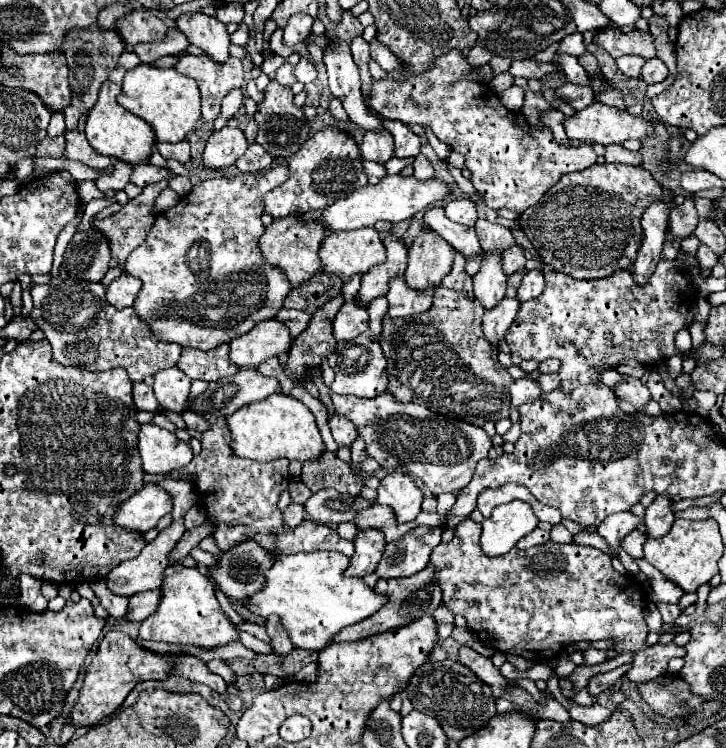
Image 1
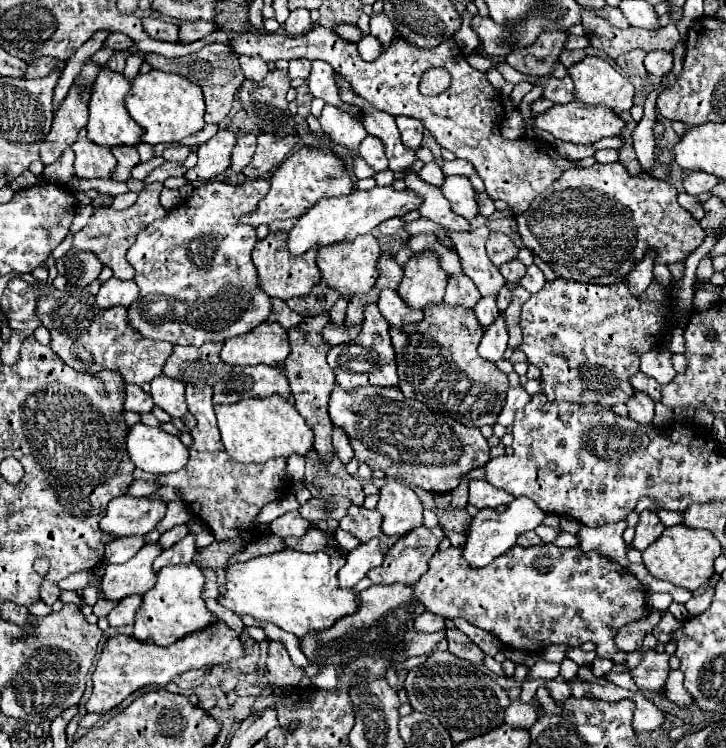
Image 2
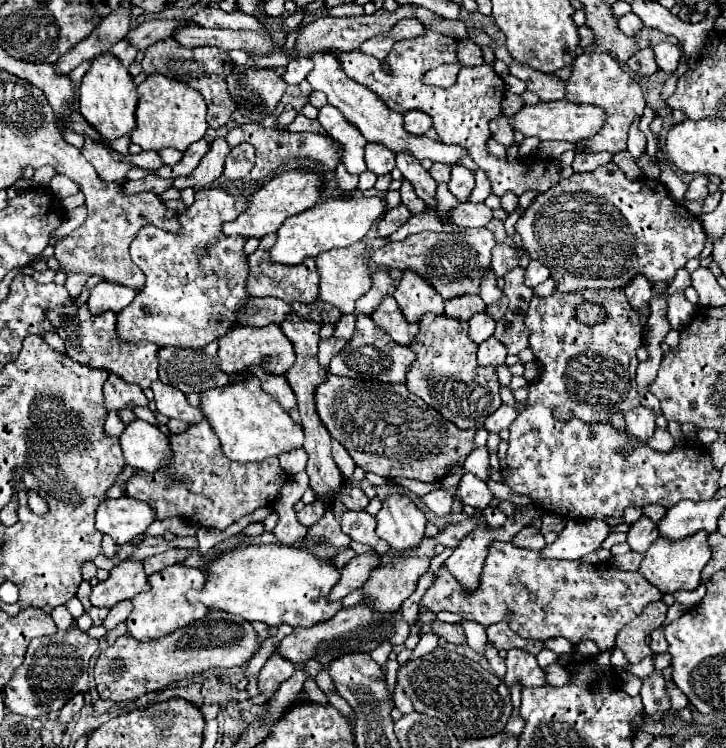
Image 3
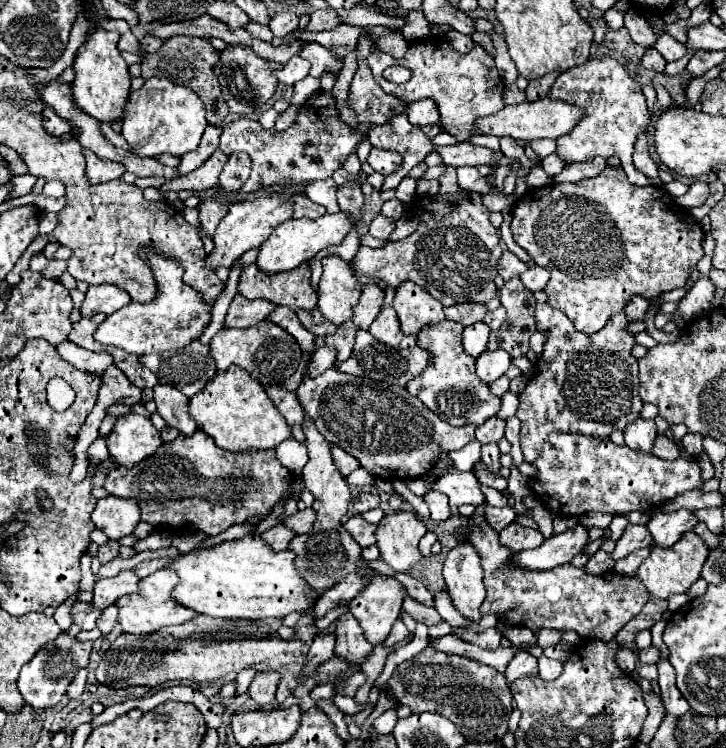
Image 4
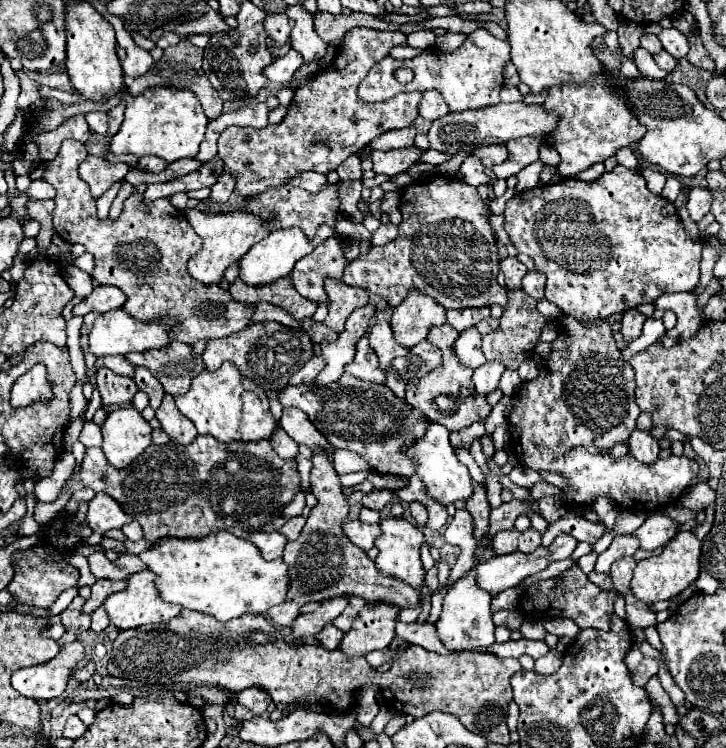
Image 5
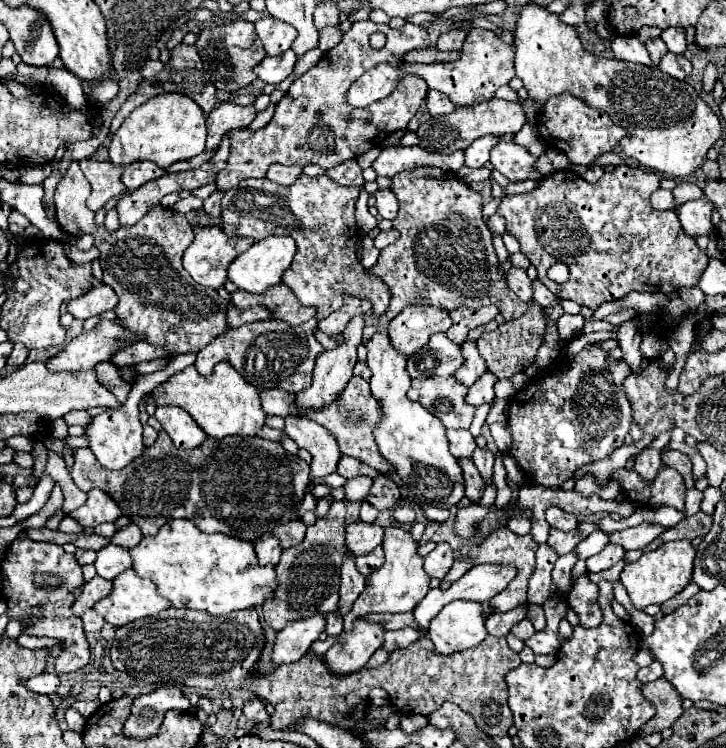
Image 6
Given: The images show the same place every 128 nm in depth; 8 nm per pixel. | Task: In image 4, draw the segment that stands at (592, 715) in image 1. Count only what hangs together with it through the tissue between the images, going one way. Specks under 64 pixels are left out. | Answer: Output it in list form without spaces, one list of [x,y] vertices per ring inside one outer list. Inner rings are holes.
[[[516,652],[516,656],[506,668],[508,684],[512,684],[516,678],[526,676],[526,674],[538,674],[538,660],[528,652]]]

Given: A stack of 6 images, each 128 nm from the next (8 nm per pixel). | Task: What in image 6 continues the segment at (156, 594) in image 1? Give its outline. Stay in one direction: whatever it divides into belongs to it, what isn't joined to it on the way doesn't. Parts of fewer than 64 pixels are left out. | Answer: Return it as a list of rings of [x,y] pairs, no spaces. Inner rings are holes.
[[[88,610],[82,616],[82,622],[84,622],[84,630],[86,632],[100,632],[102,630],[102,624],[104,624],[104,618],[100,614],[96,614],[94,610]]]

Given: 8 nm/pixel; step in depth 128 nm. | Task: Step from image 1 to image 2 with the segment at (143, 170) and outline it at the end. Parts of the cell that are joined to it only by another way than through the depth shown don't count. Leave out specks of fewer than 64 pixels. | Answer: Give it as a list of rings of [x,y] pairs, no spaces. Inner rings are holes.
[[[190,152],[190,156],[184,162],[164,162],[162,166],[158,166],[156,170],[152,170],[146,178],[144,184],[152,184],[152,182],[164,182],[170,176],[184,176],[186,170],[196,166],[196,152]]]

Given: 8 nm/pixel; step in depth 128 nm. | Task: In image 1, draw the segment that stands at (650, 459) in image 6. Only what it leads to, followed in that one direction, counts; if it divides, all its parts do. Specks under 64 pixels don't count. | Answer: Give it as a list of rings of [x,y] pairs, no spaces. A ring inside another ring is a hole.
[[[626,378],[624,382],[616,384],[616,392],[622,400],[630,402],[638,412],[644,410],[644,406],[652,400],[650,390],[638,378]]]

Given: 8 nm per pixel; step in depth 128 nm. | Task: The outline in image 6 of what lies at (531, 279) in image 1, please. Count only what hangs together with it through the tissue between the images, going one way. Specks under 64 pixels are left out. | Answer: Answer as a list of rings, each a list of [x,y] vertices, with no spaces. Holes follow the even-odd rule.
[[[536,280],[534,282],[534,302],[540,304],[542,308],[548,308],[548,306],[556,306],[558,298],[540,280]]]

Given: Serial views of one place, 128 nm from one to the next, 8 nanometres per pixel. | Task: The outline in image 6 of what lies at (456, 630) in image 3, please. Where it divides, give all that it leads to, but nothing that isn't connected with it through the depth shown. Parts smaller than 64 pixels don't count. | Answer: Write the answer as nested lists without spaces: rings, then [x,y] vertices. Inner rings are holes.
[[[332,502],[330,512],[316,520],[314,526],[308,526],[302,544],[288,548],[282,552],[282,558],[276,566],[278,586],[272,598],[262,604],[262,616],[268,628],[280,630],[292,620],[314,616],[322,598],[330,596],[340,586],[340,564],[344,552],[348,552],[344,544],[344,516],[346,506],[344,502]]]

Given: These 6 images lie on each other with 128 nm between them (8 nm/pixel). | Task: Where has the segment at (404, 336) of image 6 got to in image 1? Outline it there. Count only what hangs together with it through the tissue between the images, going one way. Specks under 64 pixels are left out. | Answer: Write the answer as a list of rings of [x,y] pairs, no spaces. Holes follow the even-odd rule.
[[[424,232],[418,234],[408,250],[408,268],[404,280],[408,288],[424,292],[440,286],[442,278],[450,272],[454,262],[454,250],[442,236]]]

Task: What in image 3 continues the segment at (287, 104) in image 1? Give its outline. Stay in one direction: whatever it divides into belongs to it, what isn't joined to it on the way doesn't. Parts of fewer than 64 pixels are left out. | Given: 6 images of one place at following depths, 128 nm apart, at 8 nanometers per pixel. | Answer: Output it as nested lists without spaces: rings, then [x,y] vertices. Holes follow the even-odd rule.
[[[236,64],[226,78],[226,84],[238,112],[254,122],[272,116],[286,90],[282,72],[282,68],[246,68]]]

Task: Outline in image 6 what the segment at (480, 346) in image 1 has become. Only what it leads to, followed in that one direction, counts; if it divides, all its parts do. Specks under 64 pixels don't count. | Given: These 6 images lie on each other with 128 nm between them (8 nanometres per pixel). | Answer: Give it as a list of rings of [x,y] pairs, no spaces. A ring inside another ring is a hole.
[[[454,376],[412,380],[412,388],[408,390],[408,398],[420,402],[428,412],[438,416],[446,428],[470,428],[474,408],[464,402],[466,394],[468,388]]]

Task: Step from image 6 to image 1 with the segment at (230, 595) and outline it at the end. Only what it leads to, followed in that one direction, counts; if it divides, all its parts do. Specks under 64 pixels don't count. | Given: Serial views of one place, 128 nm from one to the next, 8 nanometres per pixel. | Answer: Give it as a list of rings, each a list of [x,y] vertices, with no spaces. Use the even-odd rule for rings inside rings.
[[[326,550],[312,554],[282,554],[264,574],[264,588],[248,596],[244,604],[252,614],[262,618],[278,614],[296,648],[322,650],[336,632],[372,616],[386,602],[386,598],[368,588],[362,578],[344,576],[348,562],[344,554]]]

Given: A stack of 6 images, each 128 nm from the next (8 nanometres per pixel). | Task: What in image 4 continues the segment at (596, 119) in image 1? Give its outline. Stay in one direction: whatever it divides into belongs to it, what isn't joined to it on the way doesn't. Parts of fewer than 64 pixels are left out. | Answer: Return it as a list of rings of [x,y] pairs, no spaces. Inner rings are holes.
[[[542,98],[536,102],[522,102],[516,106],[504,106],[498,114],[484,116],[476,120],[476,128],[482,134],[490,134],[496,138],[520,138],[520,140],[536,140],[536,138],[558,138],[562,134],[568,134],[578,120],[584,116],[584,112],[578,106],[552,100],[552,98]]]

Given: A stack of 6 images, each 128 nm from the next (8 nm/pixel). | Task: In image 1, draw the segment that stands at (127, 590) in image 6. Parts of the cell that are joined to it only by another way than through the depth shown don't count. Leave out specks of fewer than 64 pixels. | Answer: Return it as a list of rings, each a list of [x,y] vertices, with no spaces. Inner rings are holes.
[[[172,564],[164,570],[164,582],[160,586],[160,604],[156,612],[140,624],[140,638],[170,644],[194,644],[204,648],[216,648],[238,640],[238,632],[228,614],[220,610],[212,584],[198,572],[198,568]]]

